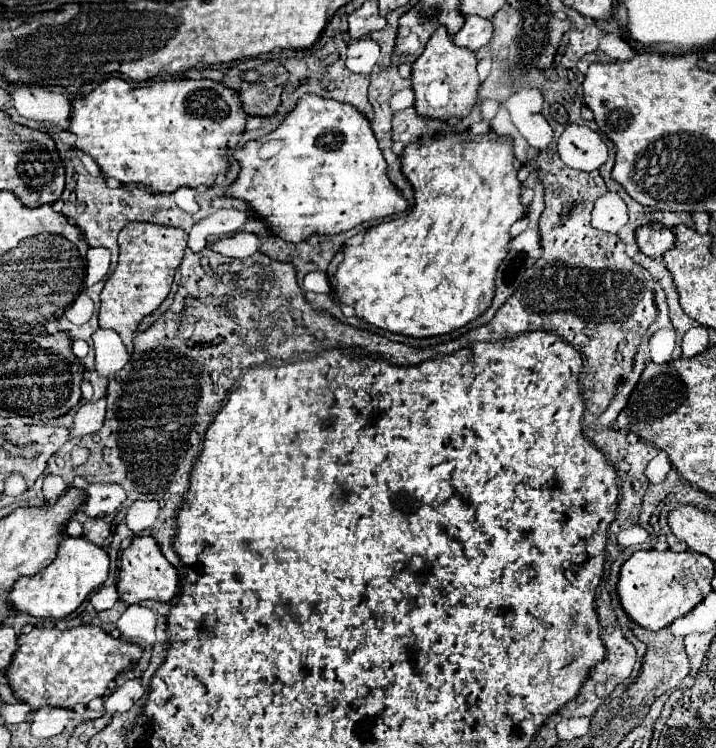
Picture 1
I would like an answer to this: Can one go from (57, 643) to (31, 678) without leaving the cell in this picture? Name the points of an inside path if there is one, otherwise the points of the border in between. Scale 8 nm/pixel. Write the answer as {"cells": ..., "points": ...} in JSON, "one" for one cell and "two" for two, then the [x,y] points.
{"cells":"one","points":[[51,664]]}

